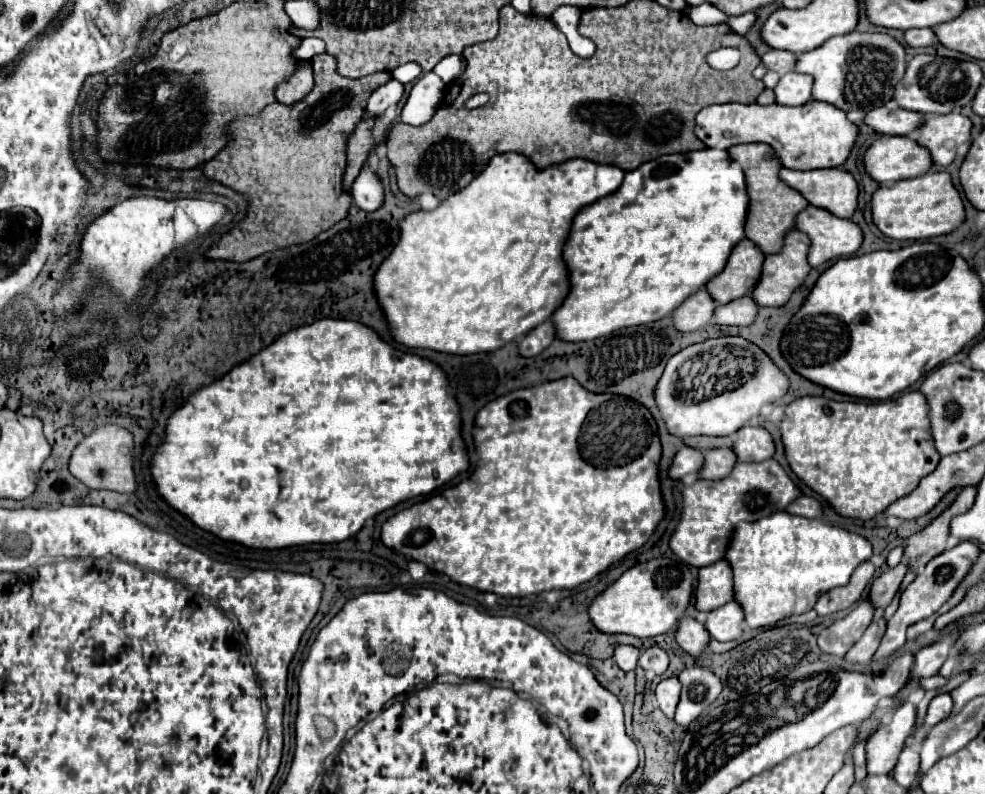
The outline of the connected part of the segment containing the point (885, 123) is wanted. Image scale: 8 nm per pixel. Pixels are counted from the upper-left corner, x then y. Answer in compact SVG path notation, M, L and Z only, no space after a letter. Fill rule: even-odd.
M878 107L872 109L866 115L866 123L876 131L876 133L886 133L886 135L908 135L912 137L916 133L916 125L924 121L924 115L906 111L906 109L888 109L888 107Z

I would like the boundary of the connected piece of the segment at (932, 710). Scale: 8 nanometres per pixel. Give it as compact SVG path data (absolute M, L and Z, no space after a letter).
M948 693L936 695L936 697L930 701L930 705L928 705L928 715L926 715L924 723L926 723L928 727L934 727L934 725L940 723L944 717L948 717L950 709L952 709L952 697L950 697Z

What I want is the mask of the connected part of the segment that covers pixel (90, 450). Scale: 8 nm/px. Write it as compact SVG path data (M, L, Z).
M104 425L92 431L72 453L70 471L90 489L110 489L118 493L134 493L138 489L134 473L134 435L118 425Z

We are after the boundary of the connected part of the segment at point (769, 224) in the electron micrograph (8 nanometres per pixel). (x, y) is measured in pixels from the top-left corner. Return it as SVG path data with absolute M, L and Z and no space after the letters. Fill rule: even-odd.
M746 143L746 145L734 145L728 151L730 157L736 159L746 173L746 183L750 193L746 237L752 239L766 255L778 253L780 245L784 245L784 233L796 227L796 213L800 213L800 209L806 209L808 201L804 201L804 195L796 193L796 189L780 181L782 165L780 161L776 161L776 153L772 153L770 145Z

